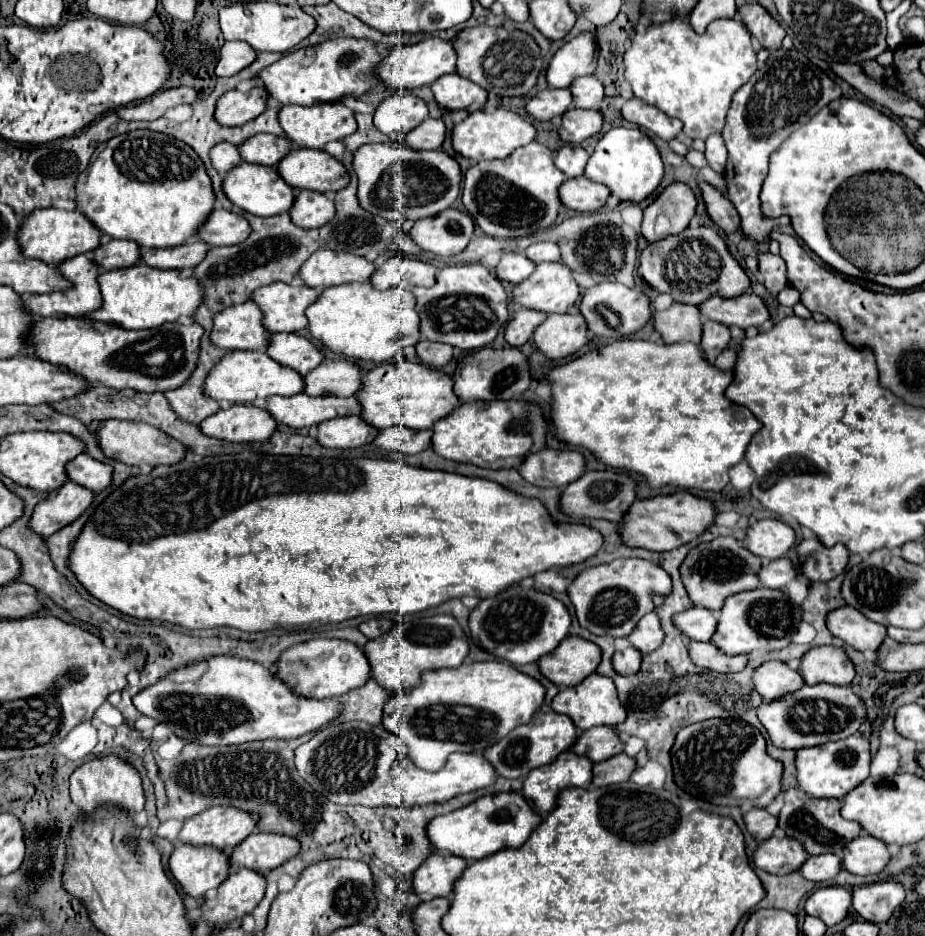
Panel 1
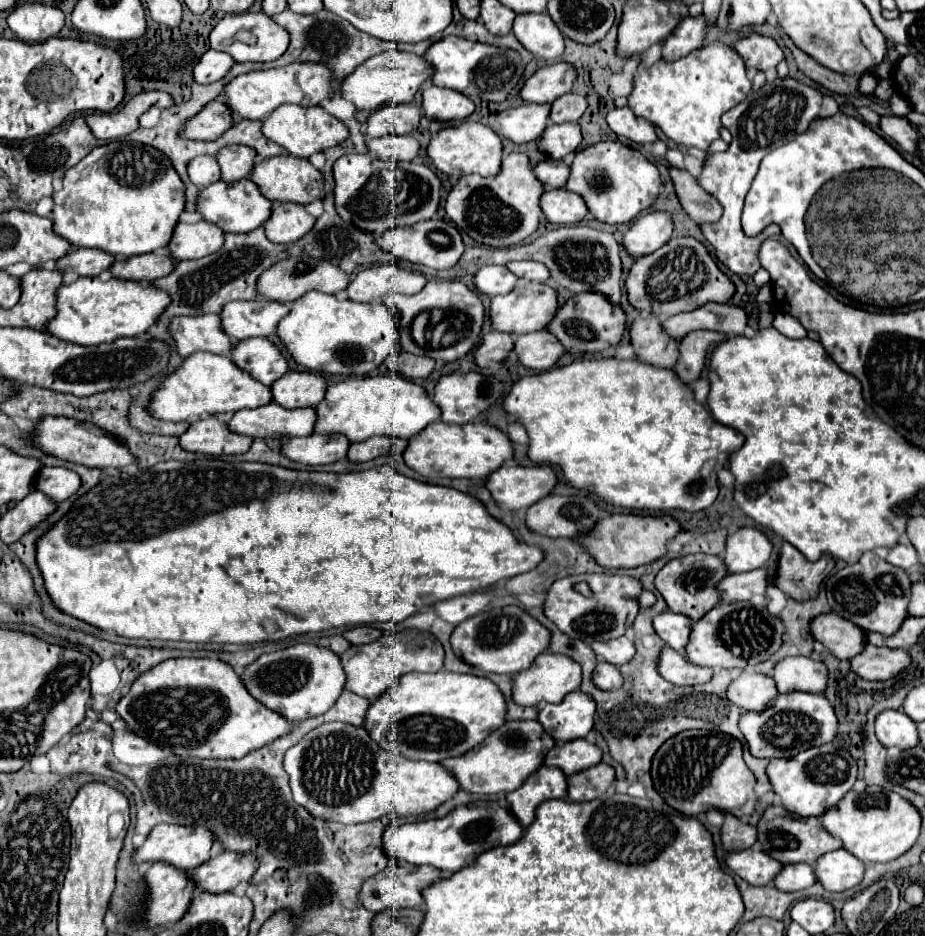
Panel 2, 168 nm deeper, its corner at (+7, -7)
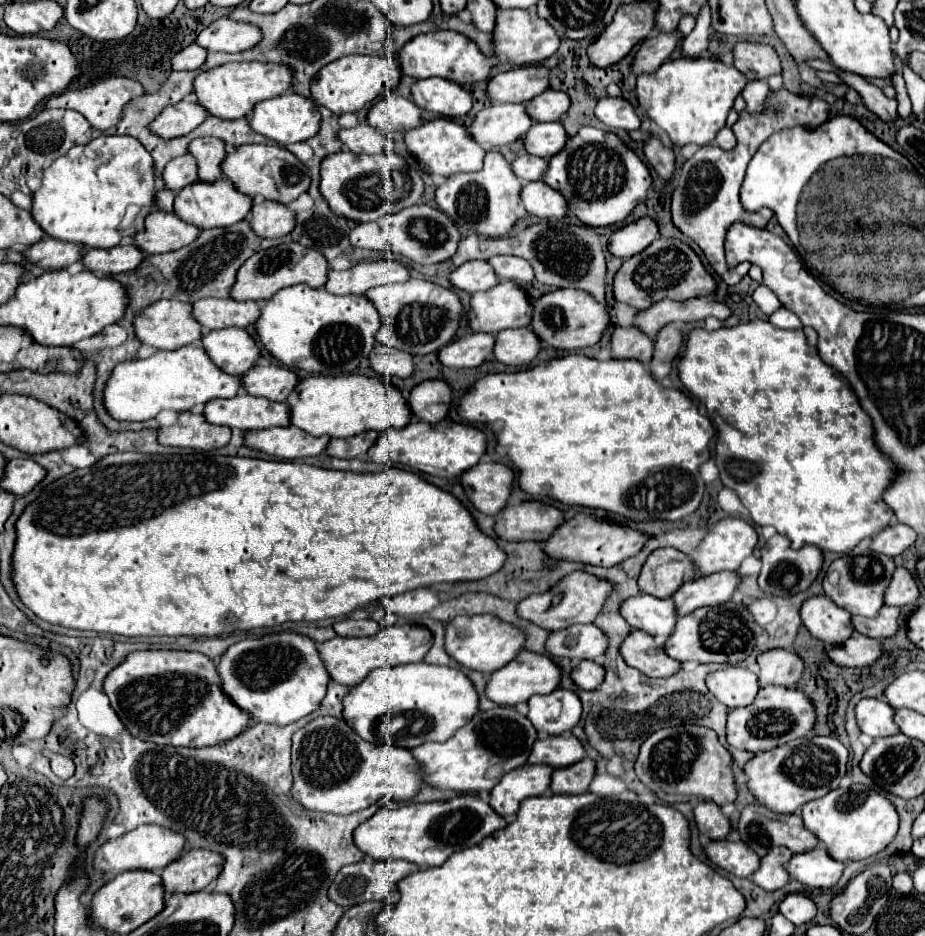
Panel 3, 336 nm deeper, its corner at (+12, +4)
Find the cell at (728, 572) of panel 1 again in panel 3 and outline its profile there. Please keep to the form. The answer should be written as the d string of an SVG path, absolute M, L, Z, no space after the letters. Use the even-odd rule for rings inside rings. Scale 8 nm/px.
M659 548L651 552L647 562L643 564L637 584L645 594L657 598L671 598L671 594L683 582L695 578L697 578L697 570L685 554L673 548Z

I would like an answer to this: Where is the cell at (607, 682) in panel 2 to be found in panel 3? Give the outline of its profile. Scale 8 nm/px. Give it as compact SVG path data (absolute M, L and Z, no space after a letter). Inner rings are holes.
M581 660L571 670L571 680L581 690L595 690L603 682L603 678L605 678L603 666L595 664L593 660Z

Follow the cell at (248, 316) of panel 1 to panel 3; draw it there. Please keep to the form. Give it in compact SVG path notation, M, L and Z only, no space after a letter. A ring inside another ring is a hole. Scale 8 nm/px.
M159 300L143 308L141 314L133 318L133 332L141 344L149 344L157 350L175 350L187 344L199 344L199 338L203 336L201 326L191 318L191 304L179 300Z

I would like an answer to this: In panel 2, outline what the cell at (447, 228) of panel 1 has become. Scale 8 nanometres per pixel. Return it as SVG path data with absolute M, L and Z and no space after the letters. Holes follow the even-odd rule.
M428 219L416 223L416 227L392 227L384 233L384 237L378 237L376 243L390 251L398 259L406 259L418 265L426 265L432 269L450 269L458 263L458 259L464 253L464 243L458 233L458 229L442 219Z

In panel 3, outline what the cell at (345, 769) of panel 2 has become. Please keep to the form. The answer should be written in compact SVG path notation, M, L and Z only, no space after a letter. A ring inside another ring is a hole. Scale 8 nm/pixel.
M315 718L293 736L293 798L309 810L353 814L385 796L409 800L425 786L419 776L409 750L365 742L341 718Z

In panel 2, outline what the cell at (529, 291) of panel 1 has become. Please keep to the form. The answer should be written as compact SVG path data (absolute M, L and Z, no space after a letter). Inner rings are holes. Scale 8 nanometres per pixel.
M528 281L526 285L516 287L506 295L492 297L490 319L492 319L494 329L510 331L510 333L528 333L528 331L548 327L548 321L552 321L552 317L556 317L558 309L560 309L558 307L558 291L554 287Z

